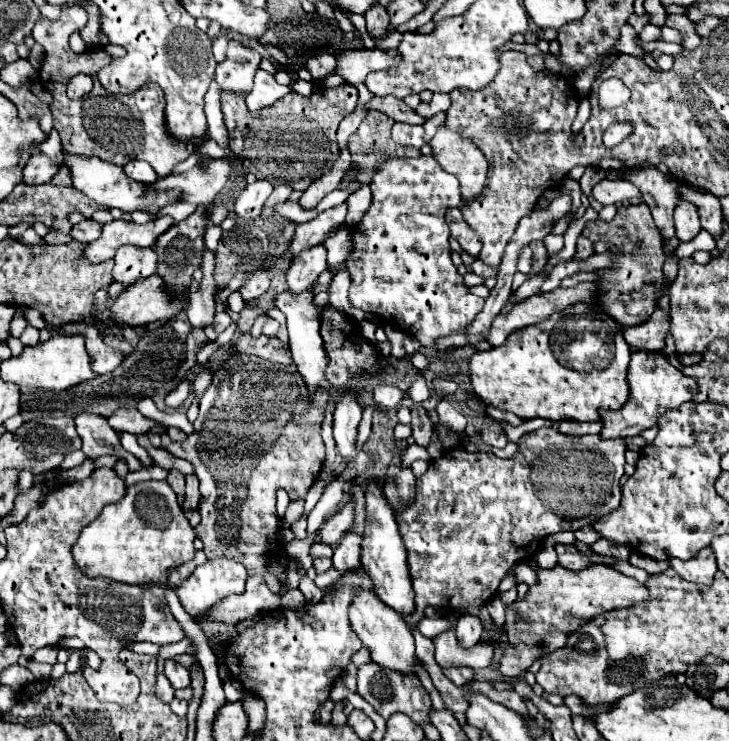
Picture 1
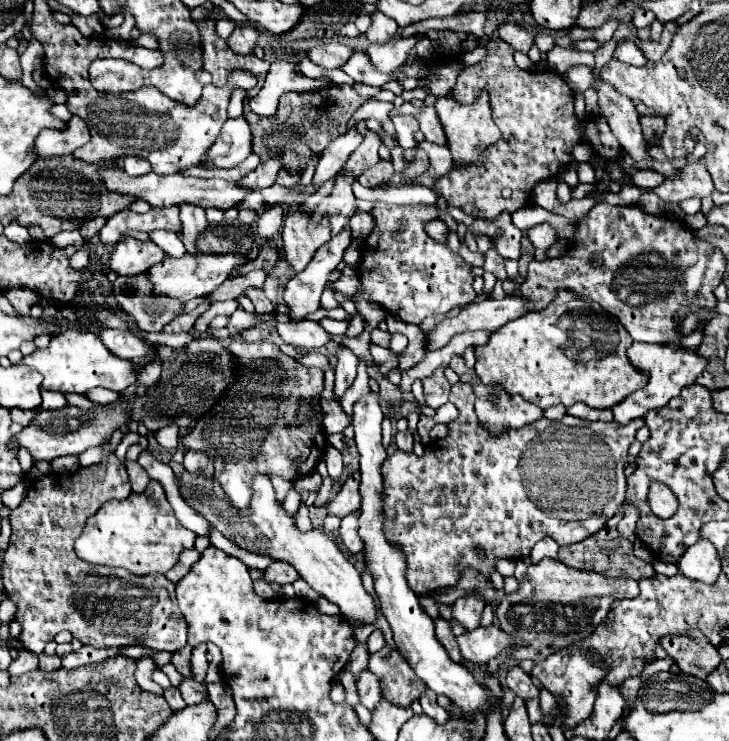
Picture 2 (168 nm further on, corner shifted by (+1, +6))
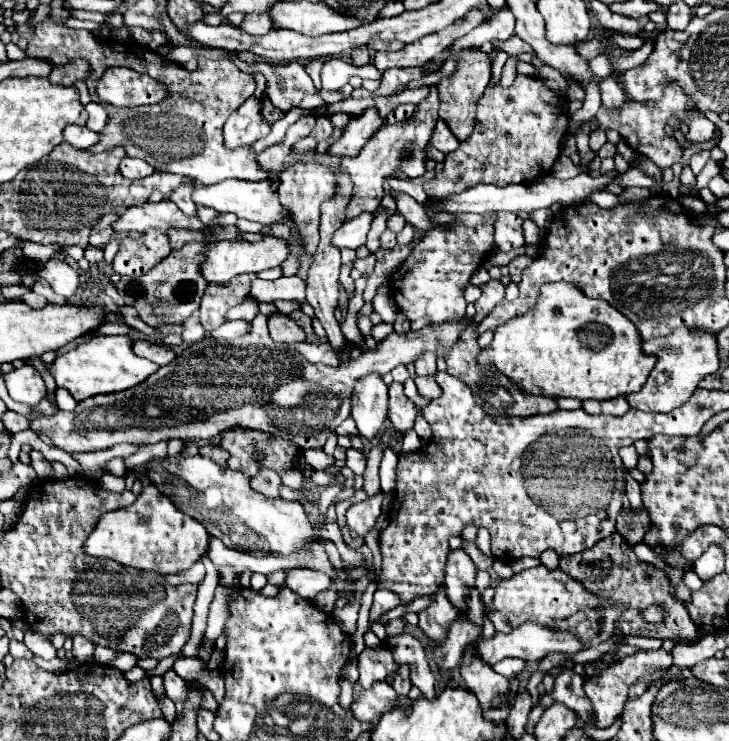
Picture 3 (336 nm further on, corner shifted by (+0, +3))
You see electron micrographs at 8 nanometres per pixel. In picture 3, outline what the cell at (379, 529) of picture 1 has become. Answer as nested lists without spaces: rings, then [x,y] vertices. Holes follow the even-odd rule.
[[[367,375],[355,383],[351,415],[359,435],[369,443],[375,441],[387,419],[387,385],[381,381],[381,375]]]

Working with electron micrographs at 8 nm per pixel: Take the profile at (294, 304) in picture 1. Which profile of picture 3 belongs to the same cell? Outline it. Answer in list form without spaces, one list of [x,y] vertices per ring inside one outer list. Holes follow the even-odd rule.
[[[361,213],[357,219],[349,219],[345,221],[335,233],[333,233],[333,245],[343,251],[343,249],[359,249],[361,245],[365,245],[365,237],[367,231],[371,227],[373,215],[371,213]]]

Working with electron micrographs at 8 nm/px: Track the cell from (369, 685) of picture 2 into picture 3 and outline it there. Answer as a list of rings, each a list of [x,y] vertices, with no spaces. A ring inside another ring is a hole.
[[[385,647],[379,651],[365,649],[359,655],[359,683],[363,689],[371,689],[373,683],[385,681],[389,675],[395,675],[397,669],[397,663]]]

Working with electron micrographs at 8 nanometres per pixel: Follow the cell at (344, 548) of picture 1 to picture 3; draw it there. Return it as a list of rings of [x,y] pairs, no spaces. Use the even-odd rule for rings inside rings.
[[[381,493],[353,503],[345,517],[347,517],[347,529],[355,535],[355,537],[365,537],[377,523],[377,517],[381,515]]]

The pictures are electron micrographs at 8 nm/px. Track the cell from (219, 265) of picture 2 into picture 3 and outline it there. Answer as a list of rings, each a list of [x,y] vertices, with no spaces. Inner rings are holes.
[[[265,235],[261,241],[255,241],[255,243],[247,243],[247,241],[207,243],[207,259],[201,263],[201,275],[205,277],[209,285],[227,283],[229,279],[243,275],[243,273],[259,273],[263,269],[279,267],[287,255],[289,255],[289,243],[275,239],[271,235]]]

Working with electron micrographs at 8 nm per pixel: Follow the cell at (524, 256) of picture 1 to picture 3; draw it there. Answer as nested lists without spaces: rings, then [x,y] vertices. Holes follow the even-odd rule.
[[[507,211],[497,213],[495,247],[499,251],[511,251],[511,249],[517,249],[525,243],[521,223],[523,223],[523,219],[517,213],[507,213]]]

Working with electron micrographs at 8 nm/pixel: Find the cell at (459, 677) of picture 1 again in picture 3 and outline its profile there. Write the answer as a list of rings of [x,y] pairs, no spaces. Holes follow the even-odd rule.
[[[439,589],[435,603],[419,613],[419,627],[429,639],[443,643],[449,633],[449,623],[455,621],[457,617],[459,617],[459,611],[447,601],[445,591]]]

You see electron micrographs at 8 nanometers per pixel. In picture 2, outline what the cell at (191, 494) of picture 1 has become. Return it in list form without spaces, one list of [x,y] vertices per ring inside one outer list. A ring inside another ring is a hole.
[[[188,450],[182,464],[190,472],[196,472],[196,468],[204,468],[204,472],[214,472],[214,460],[208,458],[204,452],[198,452],[198,450]]]

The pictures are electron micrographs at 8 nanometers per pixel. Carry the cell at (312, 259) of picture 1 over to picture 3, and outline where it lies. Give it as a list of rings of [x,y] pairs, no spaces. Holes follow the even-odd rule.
[[[291,161],[283,171],[281,171],[281,183],[277,187],[281,205],[289,211],[293,229],[301,235],[303,247],[307,255],[315,255],[317,249],[317,227],[321,219],[321,203],[325,199],[333,199],[335,191],[335,175],[329,167],[323,167],[319,163],[303,163],[303,161]]]

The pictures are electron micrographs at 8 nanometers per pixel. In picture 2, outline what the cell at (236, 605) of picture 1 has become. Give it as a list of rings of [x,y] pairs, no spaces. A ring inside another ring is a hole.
[[[272,562],[264,572],[264,580],[278,580],[280,586],[292,584],[298,578],[300,578],[300,574],[296,572],[296,568],[292,568],[290,564],[284,564],[284,562]]]

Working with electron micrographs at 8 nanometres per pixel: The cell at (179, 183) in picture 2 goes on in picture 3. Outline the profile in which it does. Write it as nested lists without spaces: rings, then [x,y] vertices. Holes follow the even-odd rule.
[[[227,179],[221,181],[217,185],[205,187],[205,185],[197,185],[193,189],[193,201],[195,205],[205,205],[211,207],[215,211],[227,211],[227,213],[235,213],[237,217],[249,219],[249,221],[257,221],[257,223],[277,223],[283,217],[287,217],[287,211],[281,207],[277,193],[273,191],[269,181],[239,181],[239,179]]]

